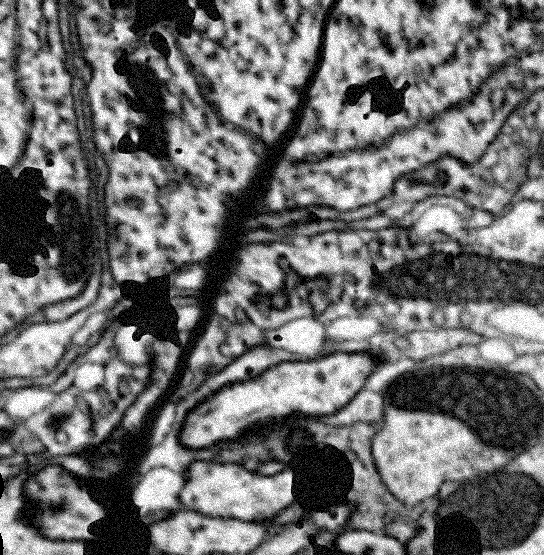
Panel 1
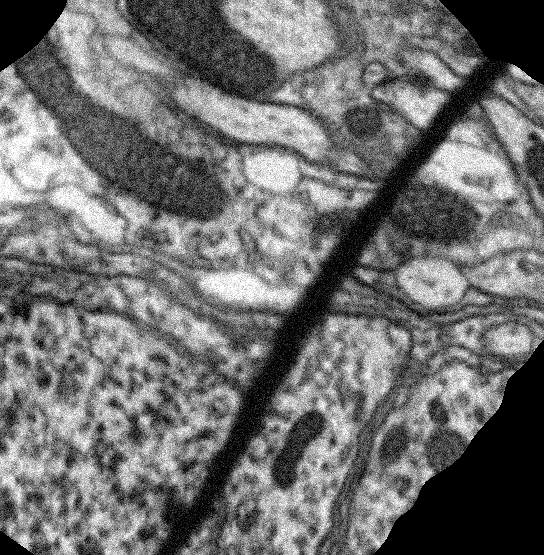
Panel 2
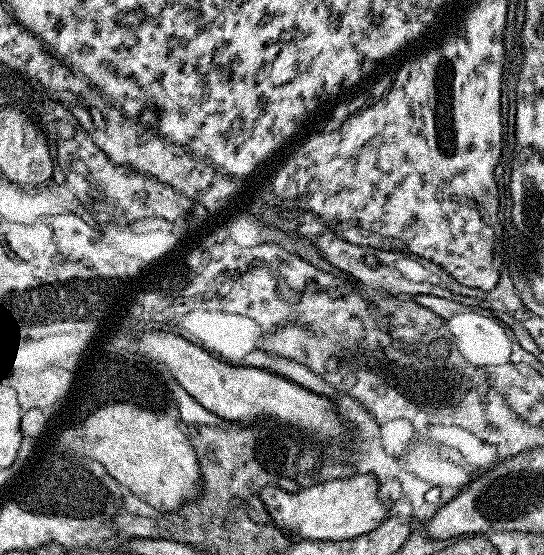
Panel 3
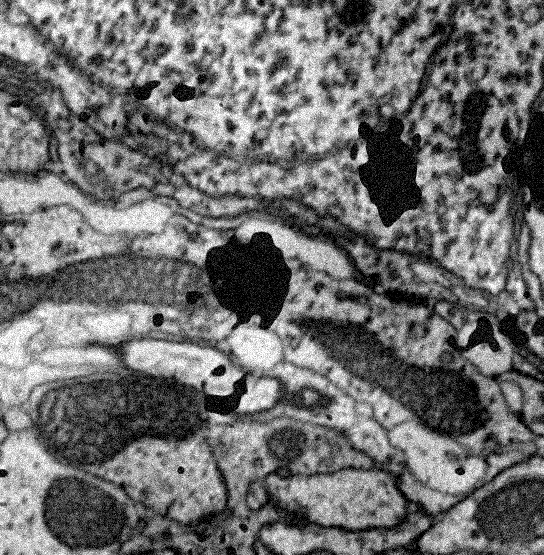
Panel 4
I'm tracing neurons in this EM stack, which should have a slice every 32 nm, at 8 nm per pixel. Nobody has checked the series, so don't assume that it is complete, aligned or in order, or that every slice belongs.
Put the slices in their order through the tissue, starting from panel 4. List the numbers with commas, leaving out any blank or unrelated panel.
4, 2, 3, 1

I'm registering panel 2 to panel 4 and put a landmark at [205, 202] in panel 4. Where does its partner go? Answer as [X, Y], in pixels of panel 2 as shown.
[146, 273]

